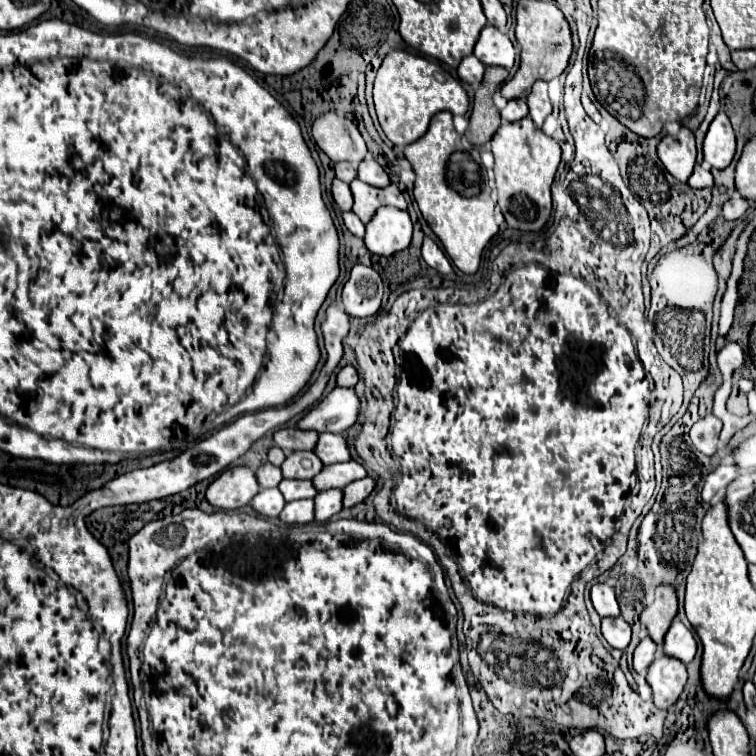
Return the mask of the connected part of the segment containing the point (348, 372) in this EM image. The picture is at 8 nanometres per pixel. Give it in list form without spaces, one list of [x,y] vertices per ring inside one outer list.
[[[346,365],[344,369],[340,369],[340,373],[336,375],[336,385],[338,387],[354,387],[358,381],[358,373],[352,365]]]

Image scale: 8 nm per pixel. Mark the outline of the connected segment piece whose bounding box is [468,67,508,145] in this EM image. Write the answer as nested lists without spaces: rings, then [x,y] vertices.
[[[486,67],[484,79],[474,95],[474,107],[468,125],[468,141],[472,145],[488,143],[500,127],[500,113],[492,101],[492,95],[506,79],[508,71],[504,67]]]

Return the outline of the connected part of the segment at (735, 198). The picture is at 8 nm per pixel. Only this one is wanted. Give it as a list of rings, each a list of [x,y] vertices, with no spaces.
[[[738,193],[732,195],[732,201],[726,201],[724,203],[724,209],[722,209],[722,215],[726,221],[736,221],[740,219],[748,209],[748,201],[742,199]]]

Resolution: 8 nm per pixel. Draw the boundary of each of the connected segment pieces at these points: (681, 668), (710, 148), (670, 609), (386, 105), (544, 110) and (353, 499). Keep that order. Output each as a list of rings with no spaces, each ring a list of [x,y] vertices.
[[[668,655],[658,657],[650,665],[646,675],[646,681],[654,691],[654,705],[660,709],[668,709],[672,703],[676,703],[686,685],[686,679],[688,671],[686,665],[680,663],[680,659]]]
[[[720,111],[716,119],[710,123],[710,129],[706,133],[704,159],[716,169],[724,169],[730,165],[734,153],[736,153],[736,137],[726,113]]]
[[[658,585],[654,593],[654,601],[642,611],[640,621],[648,629],[650,637],[662,645],[662,639],[678,613],[678,595],[672,585]]]
[[[390,51],[374,81],[374,105],[384,135],[396,147],[406,147],[426,133],[436,113],[450,111],[452,115],[464,115],[468,111],[468,95],[460,81],[440,63],[406,51]]]
[[[536,81],[530,89],[528,95],[528,107],[530,107],[530,117],[532,121],[542,127],[544,119],[552,113],[552,105],[548,99],[548,83],[546,81]]]
[[[364,477],[364,479],[352,481],[350,485],[346,485],[342,489],[342,493],[344,493],[344,507],[354,507],[354,505],[362,503],[372,491],[374,491],[374,479],[372,477]]]

